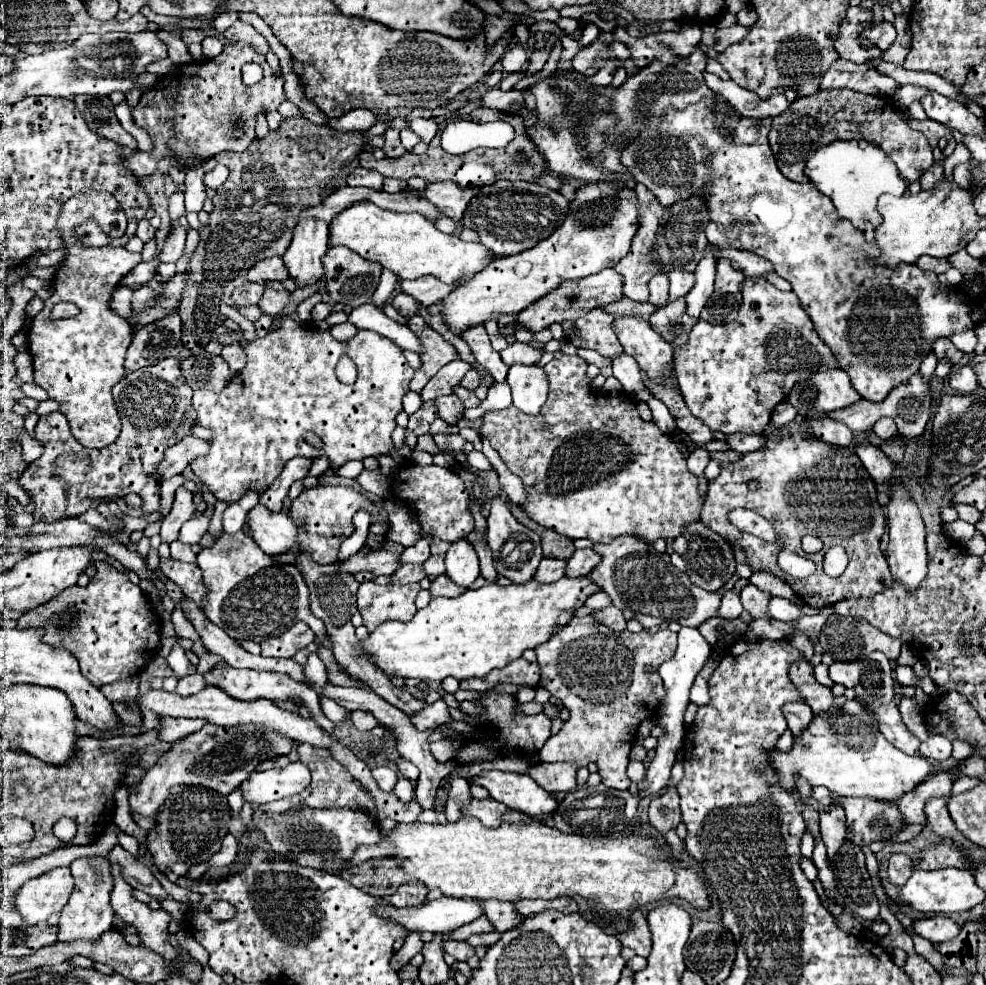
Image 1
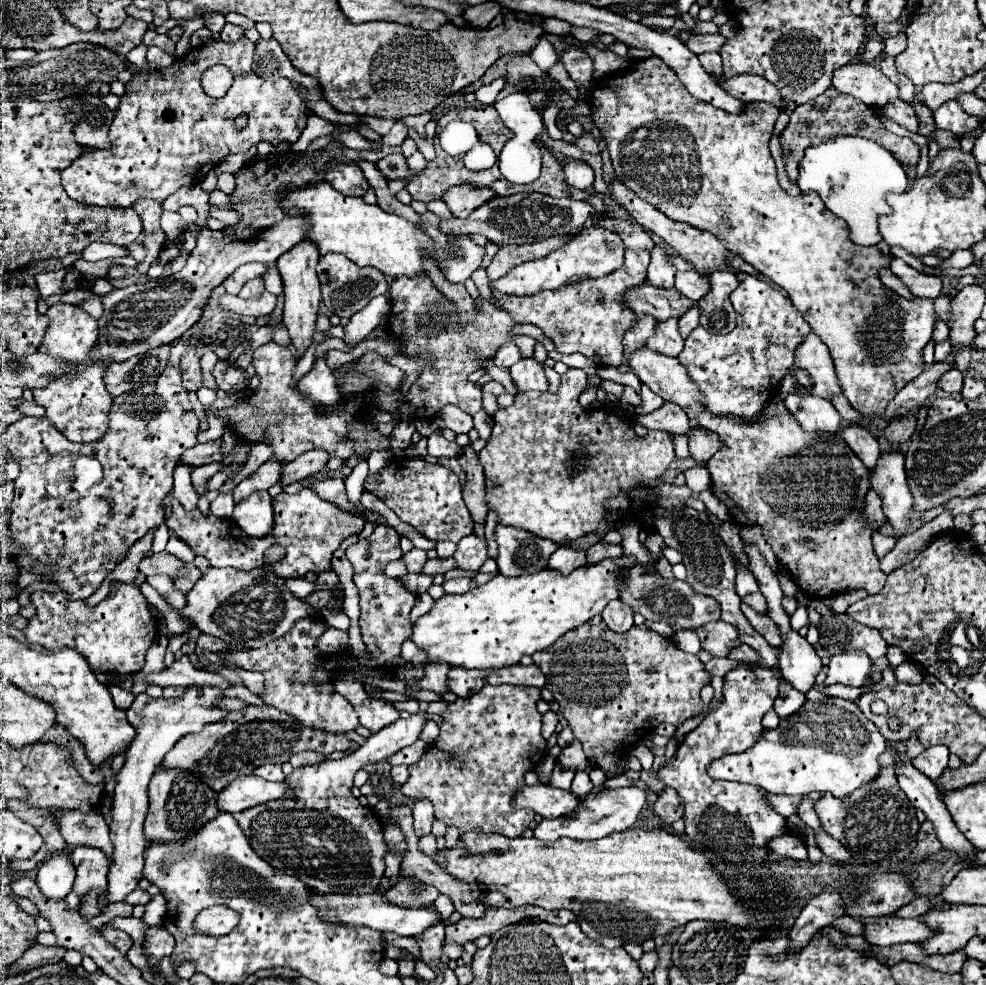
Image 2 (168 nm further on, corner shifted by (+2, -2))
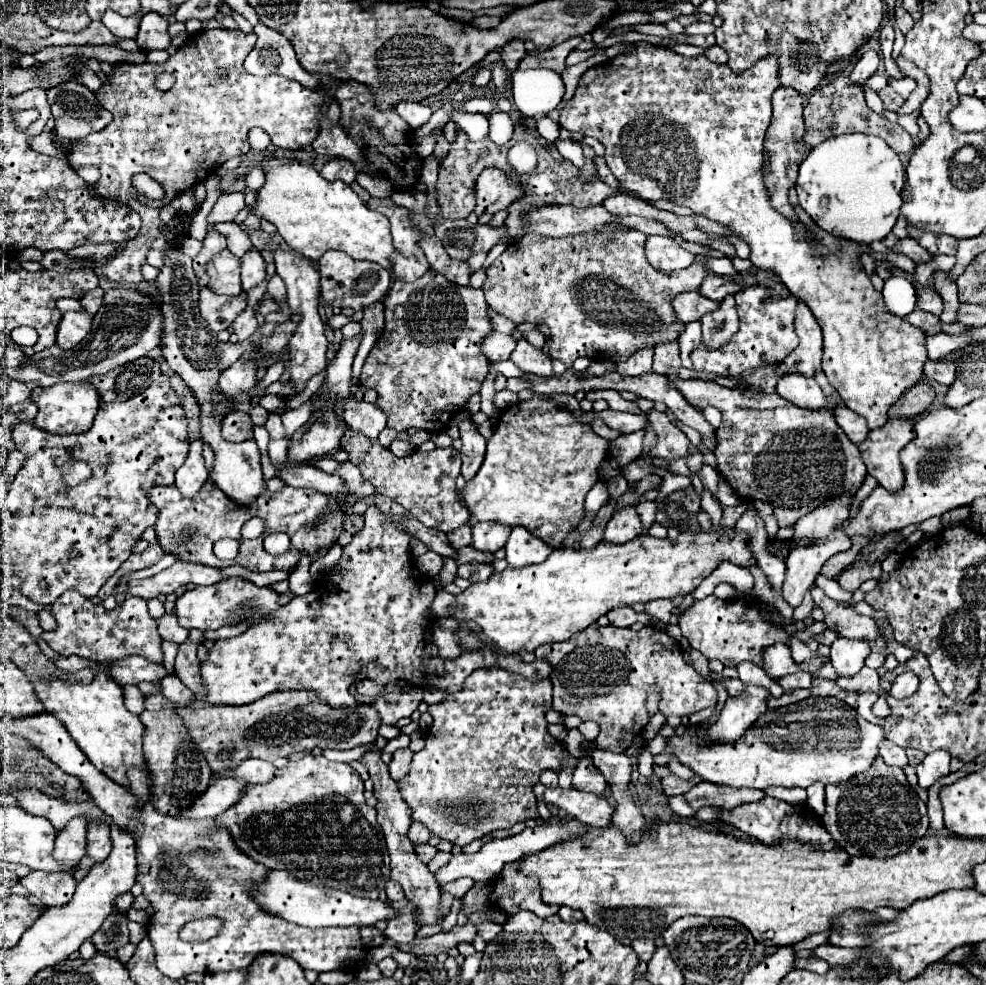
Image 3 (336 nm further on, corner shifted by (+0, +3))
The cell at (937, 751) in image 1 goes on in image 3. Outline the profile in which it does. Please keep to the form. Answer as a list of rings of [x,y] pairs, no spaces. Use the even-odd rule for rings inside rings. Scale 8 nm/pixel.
[[[933,751],[929,753],[919,765],[917,765],[917,777],[919,777],[919,787],[929,789],[937,779],[949,775],[949,761],[951,755],[947,751]]]

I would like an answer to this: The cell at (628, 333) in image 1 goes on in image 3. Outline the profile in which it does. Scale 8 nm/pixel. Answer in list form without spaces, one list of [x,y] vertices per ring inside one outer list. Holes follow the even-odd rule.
[[[677,373],[669,375],[669,381],[679,387],[693,407],[711,405],[723,413],[715,449],[721,475],[741,499],[771,501],[781,527],[795,525],[799,517],[837,493],[847,489],[855,493],[861,487],[867,475],[861,453],[835,423],[829,409],[803,411],[777,393],[725,389],[713,381],[701,379],[681,381]]]

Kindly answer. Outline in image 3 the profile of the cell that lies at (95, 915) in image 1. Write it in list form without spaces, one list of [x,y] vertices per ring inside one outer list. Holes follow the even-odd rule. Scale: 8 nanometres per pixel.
[[[91,823],[87,833],[87,855],[93,861],[103,861],[111,853],[111,835],[109,823]]]

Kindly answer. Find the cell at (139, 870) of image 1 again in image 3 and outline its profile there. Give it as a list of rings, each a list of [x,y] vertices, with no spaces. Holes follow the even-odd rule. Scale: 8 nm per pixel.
[[[11,789],[9,793],[17,799],[21,809],[25,809],[31,815],[47,817],[57,831],[61,831],[65,823],[73,817],[85,817],[87,821],[105,819],[105,813],[93,801],[67,803],[59,797],[49,797],[37,789]]]

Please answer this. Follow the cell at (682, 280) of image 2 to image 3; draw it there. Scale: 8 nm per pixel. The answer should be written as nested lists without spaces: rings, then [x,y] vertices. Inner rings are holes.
[[[709,273],[699,289],[699,293],[703,293],[705,297],[713,299],[713,301],[723,301],[727,295],[735,295],[743,291],[743,285],[737,285],[733,279],[729,277],[721,277],[721,275],[713,275]]]

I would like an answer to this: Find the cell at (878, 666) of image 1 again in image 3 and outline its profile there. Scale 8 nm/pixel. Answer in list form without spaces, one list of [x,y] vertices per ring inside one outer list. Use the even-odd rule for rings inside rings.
[[[839,637],[831,645],[831,663],[841,677],[851,677],[863,669],[869,653],[869,641]]]

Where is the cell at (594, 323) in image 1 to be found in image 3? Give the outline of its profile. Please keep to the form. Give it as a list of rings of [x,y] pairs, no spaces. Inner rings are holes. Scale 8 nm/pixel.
[[[637,229],[617,231],[615,241],[607,245],[599,241],[599,235],[571,235],[555,239],[527,233],[513,241],[485,271],[485,299],[491,309],[505,315],[515,325],[545,323],[551,329],[551,359],[559,359],[567,367],[571,367],[577,357],[608,359],[615,363],[627,361],[635,351],[639,351],[639,347],[657,347],[659,343],[671,343],[671,339],[677,341],[685,325],[677,319],[671,299],[683,291],[697,291],[699,281],[709,273],[703,263],[693,263],[689,269],[673,273],[653,269],[643,251],[646,239],[647,236]]]

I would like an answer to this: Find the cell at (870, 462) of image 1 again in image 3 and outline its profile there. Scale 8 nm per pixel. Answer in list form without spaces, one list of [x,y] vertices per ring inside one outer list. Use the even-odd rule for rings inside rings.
[[[843,403],[835,405],[833,415],[835,415],[839,427],[847,433],[847,437],[849,437],[855,445],[863,443],[863,439],[865,439],[867,433],[869,433],[869,427],[867,427],[867,423],[865,423],[865,419],[863,419],[861,415],[857,415],[855,411],[847,409]]]

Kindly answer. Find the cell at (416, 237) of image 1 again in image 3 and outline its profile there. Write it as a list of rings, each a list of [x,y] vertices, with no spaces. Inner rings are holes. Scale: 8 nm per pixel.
[[[263,155],[261,169],[265,173],[265,183],[257,191],[257,201],[253,207],[245,207],[239,212],[235,217],[237,223],[243,223],[249,213],[271,221],[285,243],[311,261],[317,261],[325,251],[335,249],[357,261],[379,263],[385,269],[391,267],[389,257],[395,249],[389,235],[389,219],[379,211],[367,209],[349,185],[323,179],[311,163],[289,161],[287,157],[277,155]]]

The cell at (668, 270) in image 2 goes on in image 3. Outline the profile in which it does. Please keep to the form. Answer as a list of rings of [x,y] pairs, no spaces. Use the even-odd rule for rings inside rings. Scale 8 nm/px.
[[[647,237],[645,255],[655,269],[665,273],[687,269],[695,261],[693,253],[689,253],[675,239],[669,237]]]

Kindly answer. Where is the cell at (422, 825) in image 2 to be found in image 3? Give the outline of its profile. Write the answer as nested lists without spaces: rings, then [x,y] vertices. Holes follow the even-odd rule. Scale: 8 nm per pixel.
[[[411,823],[411,827],[409,827],[409,831],[407,831],[407,837],[411,839],[411,843],[427,843],[429,839],[431,839],[431,833],[427,831],[427,827],[425,825],[421,825],[421,823]]]

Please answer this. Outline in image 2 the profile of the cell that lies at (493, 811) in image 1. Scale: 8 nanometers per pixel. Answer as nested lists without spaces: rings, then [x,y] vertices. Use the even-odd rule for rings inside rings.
[[[485,684],[477,694],[457,698],[443,714],[435,750],[427,750],[419,762],[409,766],[411,776],[401,792],[411,800],[429,798],[435,806],[435,818],[447,826],[457,826],[461,834],[481,828],[507,838],[521,836],[535,812],[513,808],[511,798],[525,786],[523,774],[545,756],[547,742],[541,734],[541,714],[533,696],[515,698],[515,694],[539,694],[539,688]]]

